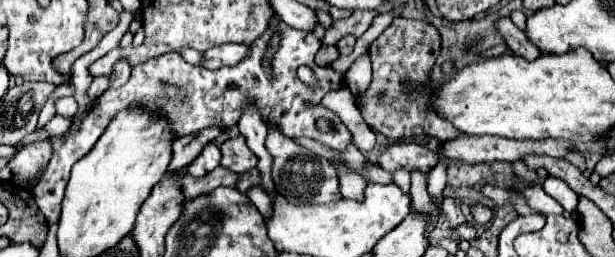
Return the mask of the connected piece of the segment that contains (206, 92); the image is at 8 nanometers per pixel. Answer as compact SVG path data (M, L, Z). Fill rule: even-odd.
M271 17L267 31L257 41L253 41L253 45L249 47L249 53L243 57L243 61L239 61L239 65L223 67L217 71L207 71L207 69L189 65L173 51L135 65L131 79L123 87L105 91L103 101L93 103L91 111L81 119L81 125L77 131L67 133L65 137L63 135L51 137L53 157L51 157L39 185L33 189L33 197L35 197L41 213L47 217L47 223L59 221L63 191L69 181L69 171L71 171L73 163L77 163L81 157L85 157L93 149L97 139L107 129L109 121L121 109L135 107L135 105L141 105L143 109L147 109L147 113L159 113L161 117L165 117L171 123L171 131L175 133L175 139L189 135L189 133L199 133L201 129L207 129L213 125L229 129L239 123L243 109L255 105L261 113L261 119L265 123L277 125L281 133L319 139L337 151L345 151L351 141L351 133L347 131L347 127L339 121L339 117L333 111L321 107L323 95L331 89L339 89L345 83L345 77L339 77L339 73L335 73L331 67L315 65L313 59L315 59L317 51L319 51L319 39L313 33L291 29L279 17ZM273 33L279 35L279 47L271 55L271 73L267 73L263 67L263 59L265 59L265 51L269 47ZM301 65L307 65L313 69L313 73L319 81L317 85L301 83L301 79L297 77L297 67L301 67ZM319 119L331 121L335 131L331 131L331 133L317 131Z

